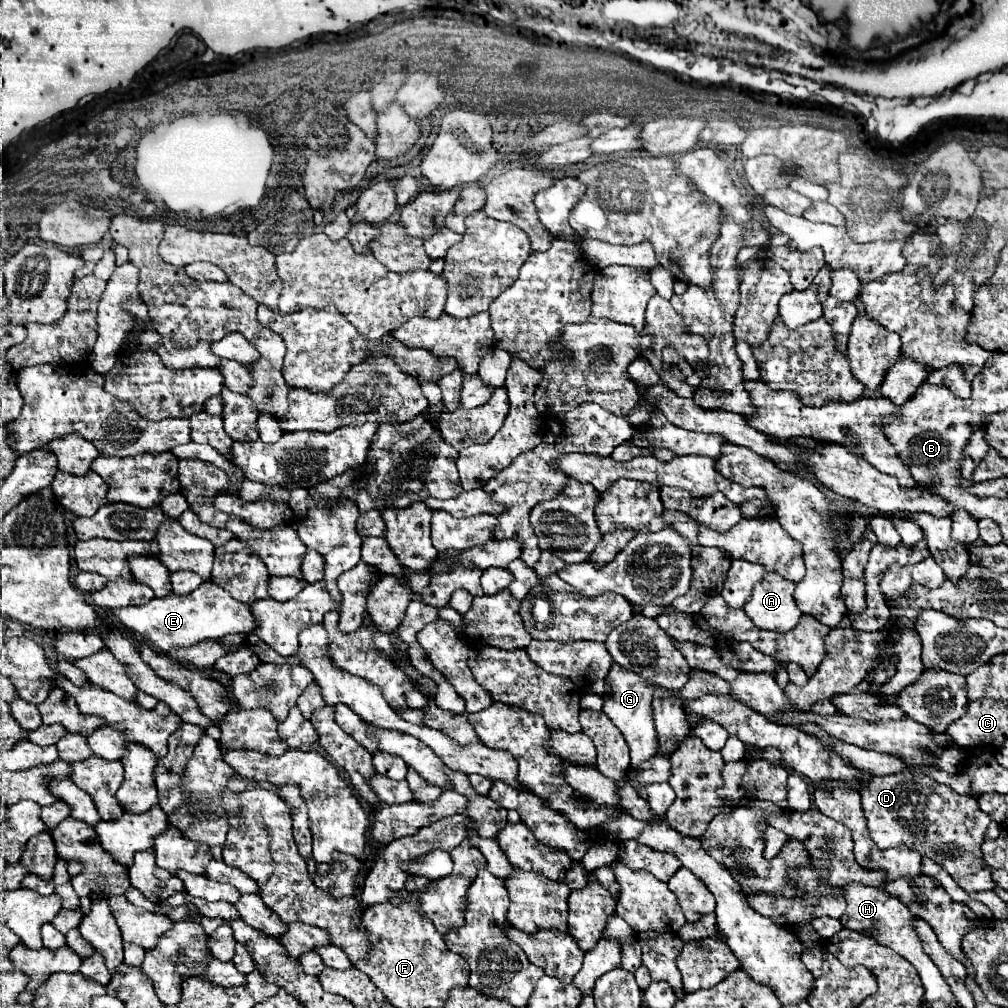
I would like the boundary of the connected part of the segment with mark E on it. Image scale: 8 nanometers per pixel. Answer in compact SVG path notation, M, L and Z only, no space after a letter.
M203 582L195 592L185 596L171 594L167 598L153 598L143 606L113 610L113 616L117 616L117 622L121 622L125 628L133 628L133 634L139 640L153 644L153 648L161 652L169 652L171 648L187 648L203 640L217 640L227 634L247 636L259 628L251 606L233 600L229 592L213 582Z

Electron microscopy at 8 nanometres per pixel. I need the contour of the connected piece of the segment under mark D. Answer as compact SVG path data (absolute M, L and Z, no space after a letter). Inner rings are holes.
M911 772L873 776L869 784L861 782L859 786L869 832L879 848L885 850L905 844L909 850L943 866L965 892L995 888L991 868L981 856L981 844L991 818L979 808L973 796L961 796L949 786L933 784L933 780L917 778Z

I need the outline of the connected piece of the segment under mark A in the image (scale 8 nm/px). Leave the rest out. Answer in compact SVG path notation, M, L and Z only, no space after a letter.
M769 572L753 586L751 598L745 602L743 610L761 630L789 632L801 618L801 610L793 600L793 590L793 582L781 580L781 576Z

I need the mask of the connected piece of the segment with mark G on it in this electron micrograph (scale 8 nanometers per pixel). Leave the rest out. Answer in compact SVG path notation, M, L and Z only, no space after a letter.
M613 664L607 678L605 678L605 708L603 712L613 720L613 724L621 730L625 736L629 750L631 750L631 766L635 768L641 764L641 760L649 760L649 756L655 756L657 752L657 732L653 728L653 708L651 708L651 698L653 698L653 684L639 674L621 668L619 664Z

